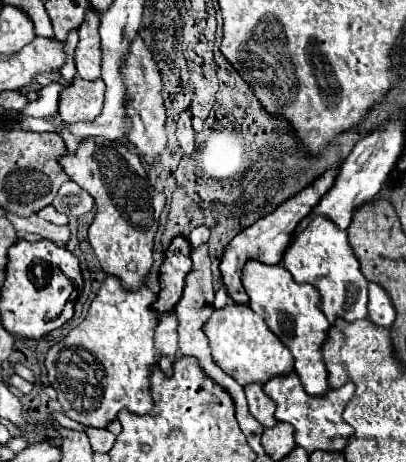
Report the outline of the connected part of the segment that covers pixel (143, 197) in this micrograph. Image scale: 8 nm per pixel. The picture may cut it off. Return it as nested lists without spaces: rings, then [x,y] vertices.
[[[85,137],[75,155],[67,151],[59,157],[59,165],[71,181],[95,199],[97,213],[89,227],[89,243],[103,271],[117,275],[129,289],[145,283],[153,263],[153,237],[165,205],[165,195],[157,193],[149,183],[139,155],[127,143]]]

